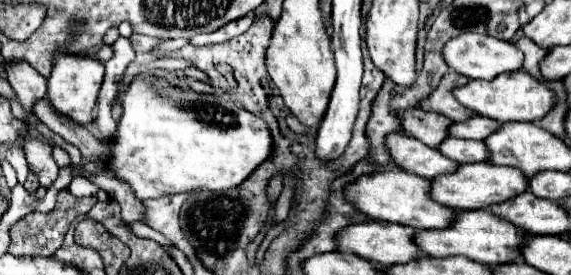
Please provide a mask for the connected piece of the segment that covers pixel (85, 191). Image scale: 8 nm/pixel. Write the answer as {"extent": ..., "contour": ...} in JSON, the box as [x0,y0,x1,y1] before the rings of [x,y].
{"extent":[66,177,98,197],"contour":[[[74,177],[72,183],[66,187],[66,191],[74,197],[86,197],[86,195],[96,195],[98,187],[92,181],[88,181],[86,177]]]}

